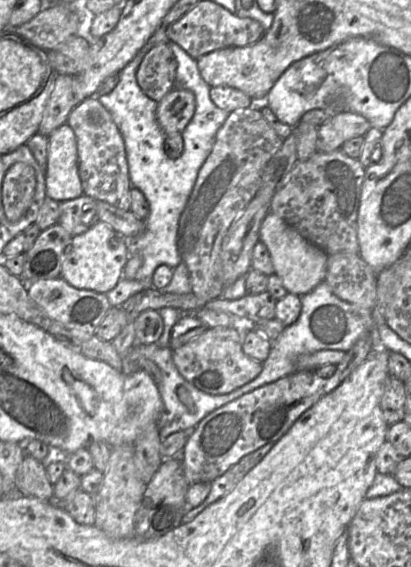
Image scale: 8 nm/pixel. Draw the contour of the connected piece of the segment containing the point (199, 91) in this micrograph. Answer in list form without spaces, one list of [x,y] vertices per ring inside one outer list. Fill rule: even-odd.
[[[161,26],[119,72],[119,81],[115,88],[98,96],[102,105],[111,113],[123,137],[131,187],[136,187],[144,194],[150,207],[143,232],[133,239],[127,239],[130,255],[139,254],[142,257],[142,265],[135,277],[137,280],[150,281],[158,266],[175,268],[182,262],[177,250],[180,215],[192,192],[199,170],[212,150],[215,136],[229,115],[228,111],[218,108],[213,103],[210,88],[199,72],[196,59],[178,44],[169,41],[165,27]],[[162,43],[169,45],[177,61],[175,88],[192,91],[196,102],[193,117],[182,132],[183,152],[177,159],[169,158],[164,151],[165,134],[156,117],[158,102],[150,99],[136,80],[136,71],[146,53]]]

